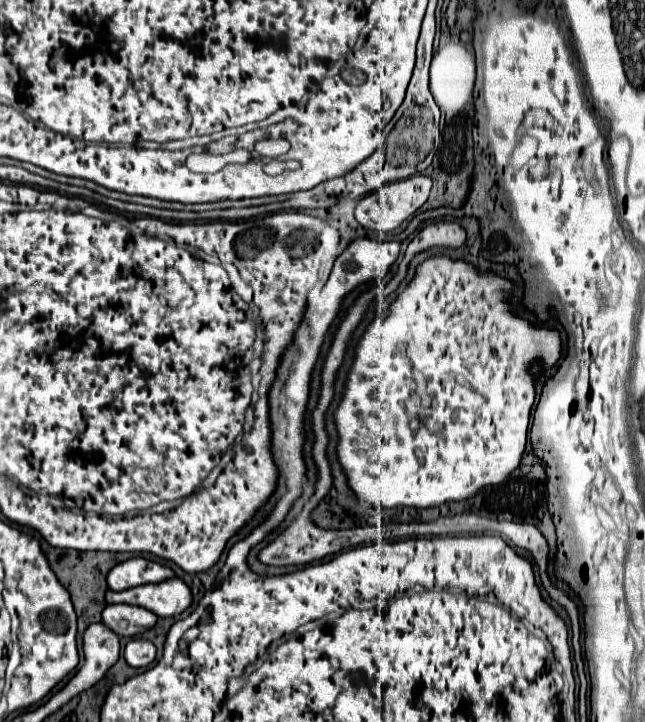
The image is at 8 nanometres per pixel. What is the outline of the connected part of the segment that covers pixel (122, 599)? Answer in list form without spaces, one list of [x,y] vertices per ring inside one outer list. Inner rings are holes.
[[[178,577],[160,585],[140,585],[126,591],[106,591],[106,603],[130,603],[144,607],[158,617],[172,617],[186,611],[192,603],[190,589]]]

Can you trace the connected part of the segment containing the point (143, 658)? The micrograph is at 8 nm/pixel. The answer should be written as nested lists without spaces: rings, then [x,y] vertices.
[[[132,639],[124,649],[124,657],[132,667],[148,667],[156,657],[156,647],[152,641]]]

